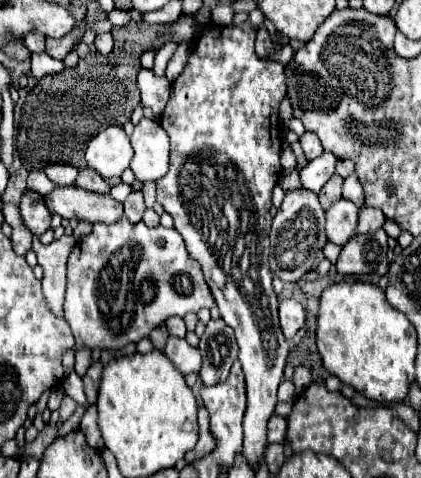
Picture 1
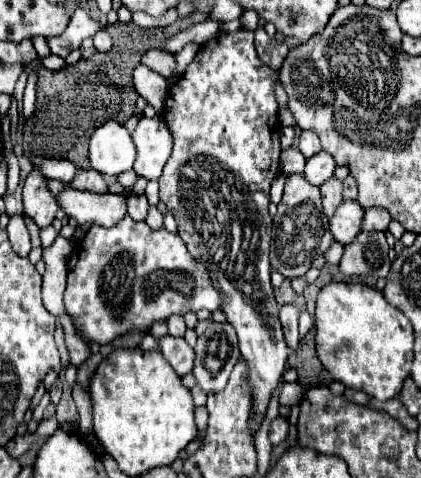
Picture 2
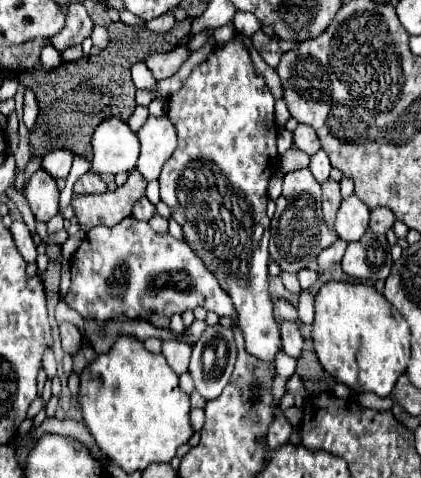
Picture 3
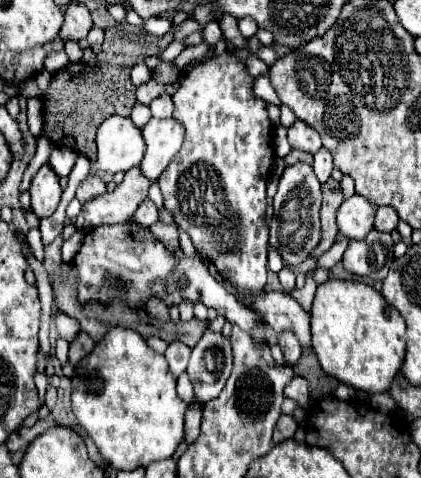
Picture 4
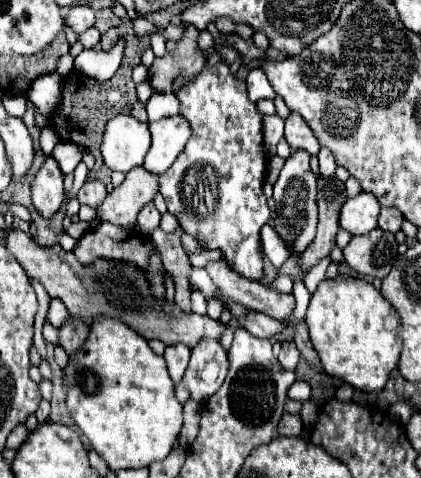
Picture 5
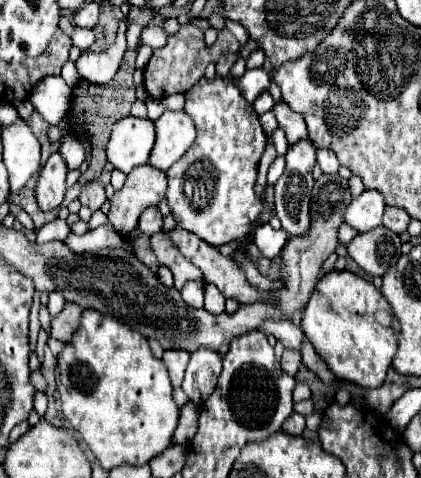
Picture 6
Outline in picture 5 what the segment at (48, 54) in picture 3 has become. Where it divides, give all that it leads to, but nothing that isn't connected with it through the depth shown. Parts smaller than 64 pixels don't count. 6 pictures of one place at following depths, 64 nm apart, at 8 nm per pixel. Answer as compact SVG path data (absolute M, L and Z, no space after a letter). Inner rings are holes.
M70 54L60 56L60 60L58 60L58 64L56 64L56 72L58 72L62 78L66 78L66 76L72 72L72 68L74 68L74 58L72 58Z

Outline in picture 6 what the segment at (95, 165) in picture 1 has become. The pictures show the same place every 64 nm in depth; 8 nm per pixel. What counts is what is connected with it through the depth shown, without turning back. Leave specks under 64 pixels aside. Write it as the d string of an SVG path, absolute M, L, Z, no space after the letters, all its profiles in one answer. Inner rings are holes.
M126 116L124 120L118 120L112 126L112 134L106 144L108 162L124 174L140 164L146 164L154 148L154 136L154 122L148 118L142 120Z

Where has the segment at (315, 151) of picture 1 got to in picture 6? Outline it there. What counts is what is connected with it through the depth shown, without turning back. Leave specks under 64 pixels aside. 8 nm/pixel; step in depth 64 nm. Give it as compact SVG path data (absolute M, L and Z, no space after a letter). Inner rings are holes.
M284 102L276 104L274 106L274 114L278 118L278 124L280 128L286 132L286 138L288 138L288 144L298 144L300 140L308 140L308 130L306 130L306 124L304 124L304 118L298 114L298 112L292 112Z

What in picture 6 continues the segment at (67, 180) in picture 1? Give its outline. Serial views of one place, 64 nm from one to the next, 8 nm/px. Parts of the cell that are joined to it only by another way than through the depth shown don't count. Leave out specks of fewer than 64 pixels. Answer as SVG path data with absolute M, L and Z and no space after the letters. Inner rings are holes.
M64 136L60 140L58 152L60 152L60 156L64 156L68 170L76 170L84 162L84 146L74 136Z

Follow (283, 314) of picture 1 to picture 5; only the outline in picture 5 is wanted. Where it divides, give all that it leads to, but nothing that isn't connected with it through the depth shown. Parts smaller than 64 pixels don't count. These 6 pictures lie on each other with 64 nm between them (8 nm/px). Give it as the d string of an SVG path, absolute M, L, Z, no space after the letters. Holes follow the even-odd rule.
M284 342L282 344L282 352L278 356L278 362L282 364L282 368L294 370L296 364L298 364L298 360L300 360L300 352L298 352L296 344L294 342Z

